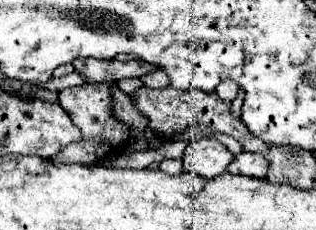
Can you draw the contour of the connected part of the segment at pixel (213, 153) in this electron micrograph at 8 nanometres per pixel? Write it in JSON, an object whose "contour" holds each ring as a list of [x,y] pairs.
{"contour":[[[196,140],[192,142],[184,156],[184,170],[198,174],[202,178],[214,178],[222,172],[226,172],[230,160],[234,160],[234,156],[230,154],[230,150],[220,144],[218,140]]]}

